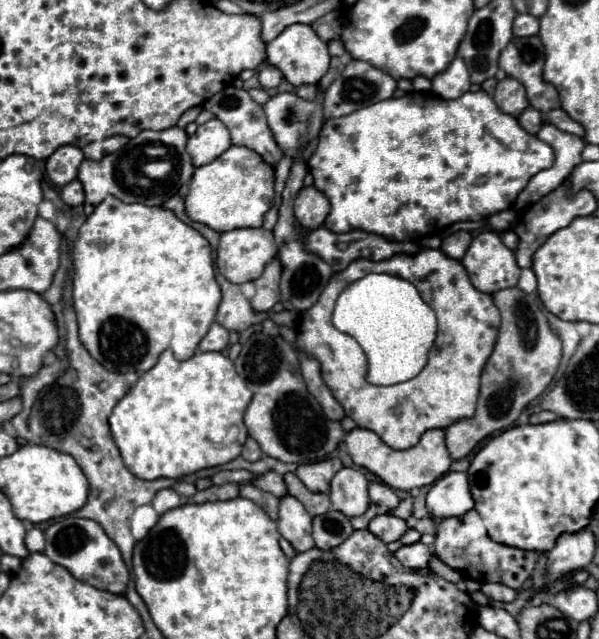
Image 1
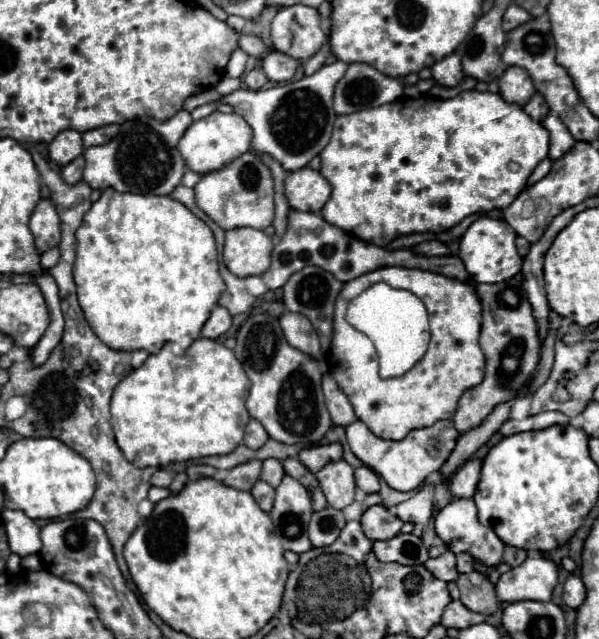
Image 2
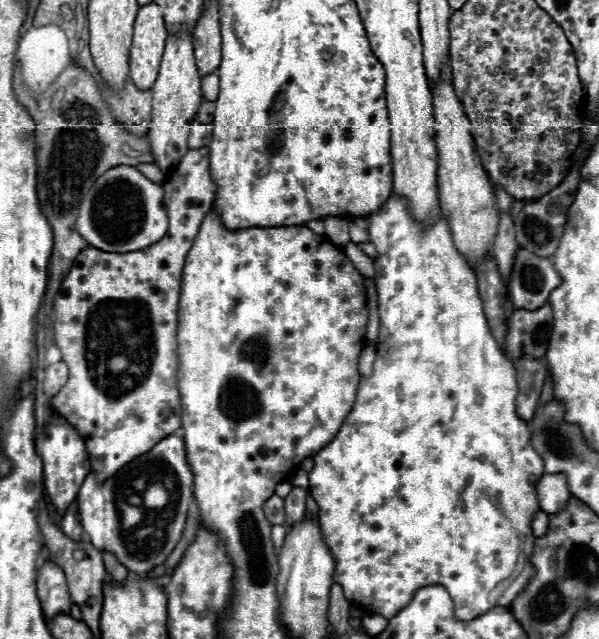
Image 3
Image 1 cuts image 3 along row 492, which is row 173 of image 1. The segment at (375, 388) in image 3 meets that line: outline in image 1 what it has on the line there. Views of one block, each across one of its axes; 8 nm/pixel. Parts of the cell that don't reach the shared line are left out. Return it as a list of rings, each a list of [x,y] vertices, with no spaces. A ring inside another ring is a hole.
[[[478,90],[478,92],[466,92],[456,100],[444,100],[444,98],[440,98],[432,92],[410,92],[402,98],[388,98],[388,100],[376,102],[372,106],[360,108],[360,110],[348,114],[348,116],[330,118],[330,120],[324,122],[324,128],[320,132],[320,138],[318,138],[316,152],[308,160],[308,168],[310,168],[310,174],[314,176],[314,186],[330,200],[330,206],[332,206],[328,218],[324,220],[324,226],[328,230],[332,230],[336,234],[352,232],[352,230],[364,230],[364,232],[370,232],[370,234],[384,236],[388,240],[404,242],[404,240],[418,240],[420,236],[426,236],[432,230],[442,228],[442,226],[450,226],[454,222],[466,222],[466,220],[476,222],[476,220],[482,220],[490,214],[512,208],[518,194],[526,188],[528,180],[534,174],[538,174],[540,170],[546,170],[548,166],[552,166],[552,162],[554,162],[554,150],[546,142],[542,142],[536,136],[528,134],[518,124],[518,120],[514,116],[504,114],[502,110],[498,110],[498,106],[496,106],[496,102],[492,100],[490,94]]]

